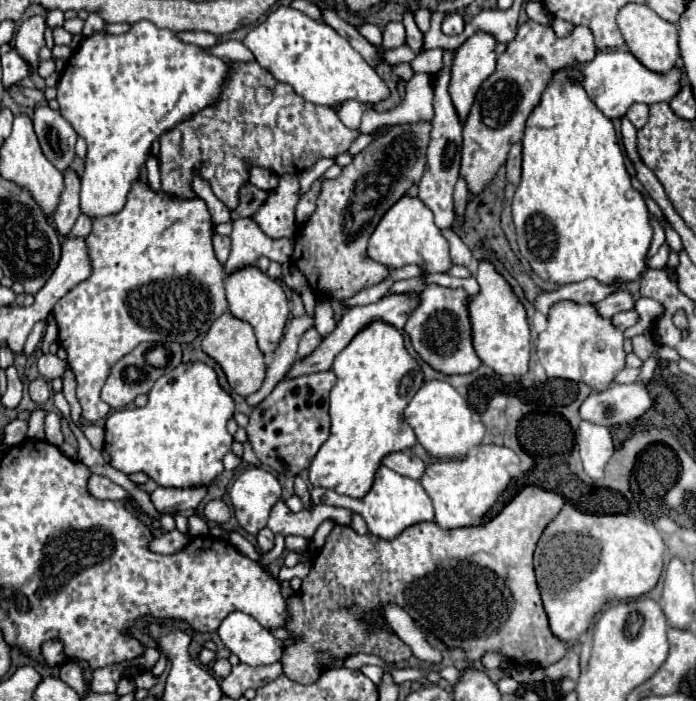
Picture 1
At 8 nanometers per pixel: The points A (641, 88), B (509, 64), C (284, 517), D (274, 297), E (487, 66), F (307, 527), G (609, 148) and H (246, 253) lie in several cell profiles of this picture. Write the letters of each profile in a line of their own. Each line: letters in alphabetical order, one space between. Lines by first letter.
A
B
C F
D
E
G
H

